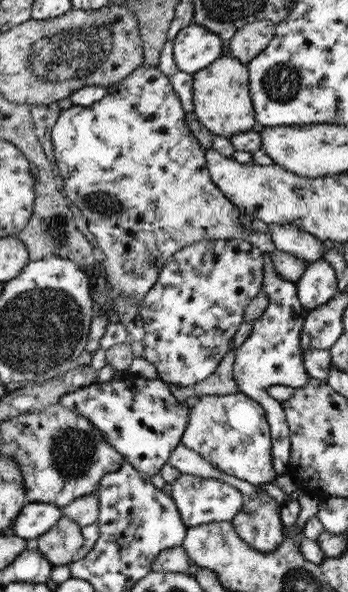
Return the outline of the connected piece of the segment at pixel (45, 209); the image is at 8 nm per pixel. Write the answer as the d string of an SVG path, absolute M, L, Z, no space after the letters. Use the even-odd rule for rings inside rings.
M44 157L44 161L36 161L36 167L38 175L35 180L35 211L32 212L32 219L24 231L18 232L16 236L27 246L32 262L46 256L56 255L74 261L82 269L90 269L98 261L95 246L88 240L87 234L79 229L78 222L75 221L74 210L71 209L68 199L59 189L50 160Z

